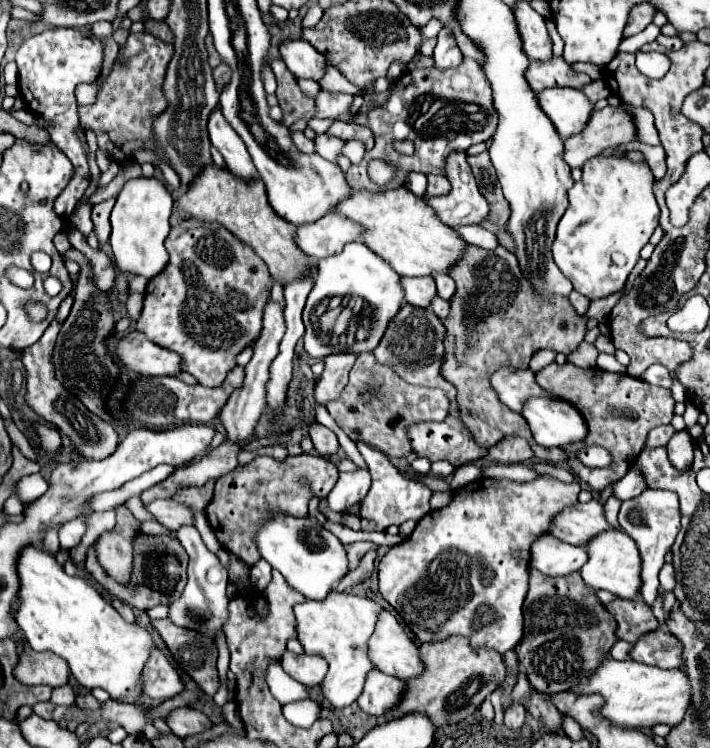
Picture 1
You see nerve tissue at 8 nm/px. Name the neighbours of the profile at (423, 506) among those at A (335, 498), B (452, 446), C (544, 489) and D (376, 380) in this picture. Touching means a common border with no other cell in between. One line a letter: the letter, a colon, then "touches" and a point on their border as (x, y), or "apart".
A: touches (365, 495)
B: apart
C: touches (422, 516)
D: touches (375, 448)

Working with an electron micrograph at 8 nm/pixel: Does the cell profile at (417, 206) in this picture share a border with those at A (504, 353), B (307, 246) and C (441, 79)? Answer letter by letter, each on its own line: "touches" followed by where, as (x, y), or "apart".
A: touches (458, 258)
B: touches (352, 221)
C: touches (366, 189)

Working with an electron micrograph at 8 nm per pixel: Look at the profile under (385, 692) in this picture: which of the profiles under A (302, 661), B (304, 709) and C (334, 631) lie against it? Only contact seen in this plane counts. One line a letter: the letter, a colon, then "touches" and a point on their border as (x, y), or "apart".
A: apart
B: apart
C: touches (363, 684)

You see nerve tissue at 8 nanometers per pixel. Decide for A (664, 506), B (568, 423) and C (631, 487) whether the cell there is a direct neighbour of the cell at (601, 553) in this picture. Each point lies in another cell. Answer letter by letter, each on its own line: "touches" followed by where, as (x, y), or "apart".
A: touches (639, 556)
B: apart
C: apart

